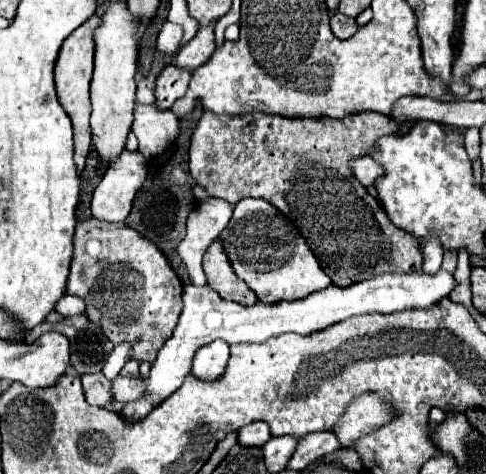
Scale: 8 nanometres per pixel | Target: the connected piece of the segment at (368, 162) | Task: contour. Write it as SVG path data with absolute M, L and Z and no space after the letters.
M363 155L363 157L353 157L351 161L351 171L355 175L355 179L361 183L361 185L373 185L375 179L381 175L381 167L369 157L369 155Z

